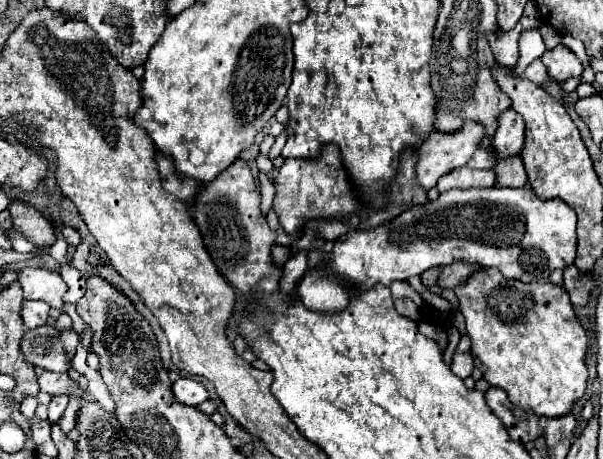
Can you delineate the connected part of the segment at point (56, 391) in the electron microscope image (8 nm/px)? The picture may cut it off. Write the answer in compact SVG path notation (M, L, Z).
M41 371L39 373L39 389L49 393L49 395L67 395L67 397L77 397L87 399L87 391L79 387L77 381L73 381L67 373L51 373L51 371Z

